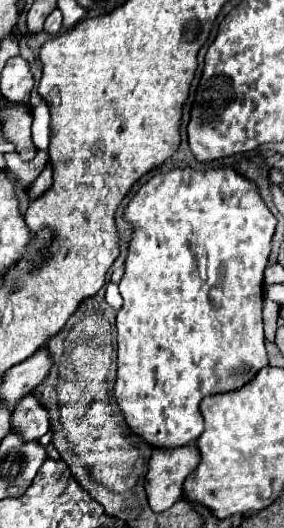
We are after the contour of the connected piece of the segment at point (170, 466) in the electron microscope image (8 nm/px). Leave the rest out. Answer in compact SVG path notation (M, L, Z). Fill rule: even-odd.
M195 445L177 449L153 449L149 471L145 477L145 491L153 511L169 509L183 495L185 477L199 465L199 451Z

